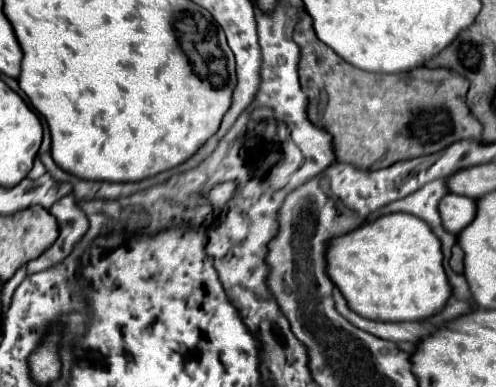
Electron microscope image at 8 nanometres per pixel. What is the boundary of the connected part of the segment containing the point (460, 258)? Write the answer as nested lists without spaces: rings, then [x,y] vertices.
[[[454,245],[454,249],[452,249],[450,267],[452,267],[456,273],[462,273],[462,267],[464,267],[464,251],[462,251],[460,245]]]

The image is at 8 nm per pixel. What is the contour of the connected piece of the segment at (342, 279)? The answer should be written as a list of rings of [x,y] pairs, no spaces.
[[[384,215],[332,243],[328,277],[338,285],[352,311],[372,321],[422,321],[440,313],[452,297],[442,267],[442,245],[432,229],[412,215]]]

